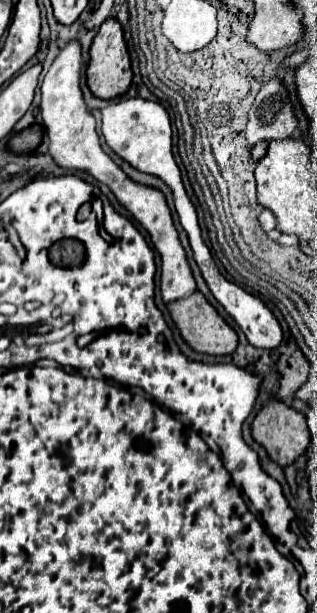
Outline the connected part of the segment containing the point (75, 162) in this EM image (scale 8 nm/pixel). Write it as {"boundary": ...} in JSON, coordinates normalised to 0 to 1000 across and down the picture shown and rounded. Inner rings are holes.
{"boundary":[[[243,64],[218,67],[205,80],[180,90],[167,106],[155,109],[136,139],[129,139],[129,191],[142,220],[155,227],[155,250],[167,253],[174,266],[218,279],[281,279],[306,295],[350,305],[363,321],[413,344],[413,351],[470,377],[483,400],[508,413],[508,481],[521,494],[596,485],[615,471],[615,452],[590,423],[590,409],[571,400],[565,377],[546,364],[539,341],[527,334],[521,315],[464,305],[445,299],[426,299],[401,289],[401,282],[325,246],[312,220],[300,214],[300,191],[268,171],[262,148],[256,148],[256,70]]]}

